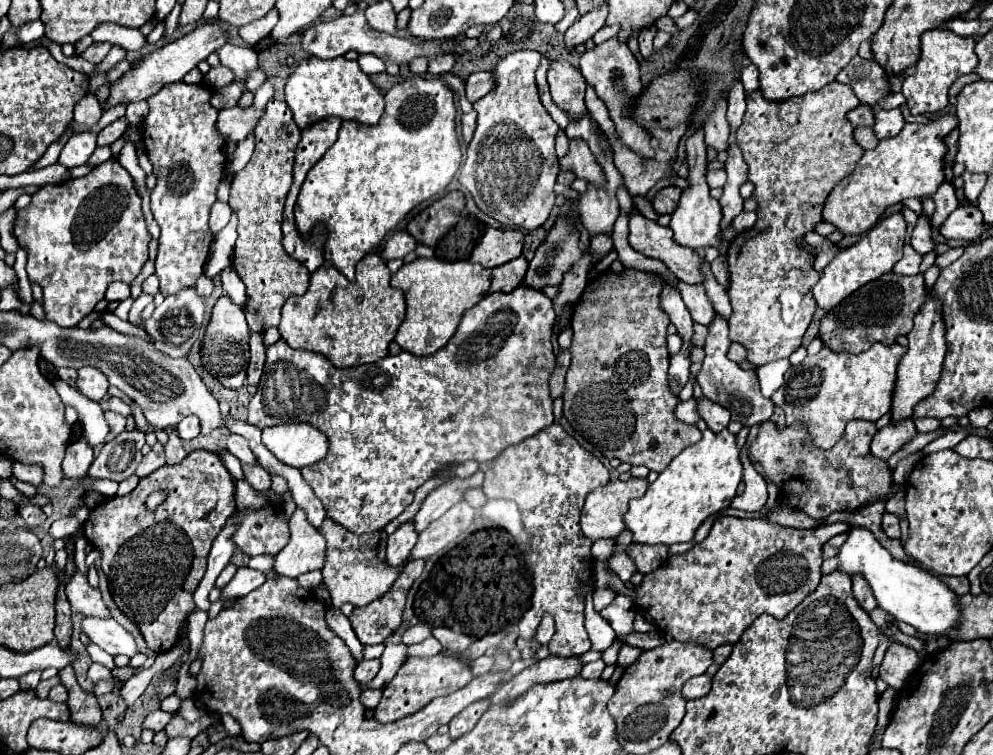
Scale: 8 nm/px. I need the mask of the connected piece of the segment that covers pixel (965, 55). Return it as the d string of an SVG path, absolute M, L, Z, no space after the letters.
M929 30L921 38L921 58L919 62L905 74L901 94L907 98L909 112L913 116L919 114L933 114L943 110L949 104L949 88L951 84L963 76L971 74L977 68L977 54L975 54L975 38L961 38L951 30Z

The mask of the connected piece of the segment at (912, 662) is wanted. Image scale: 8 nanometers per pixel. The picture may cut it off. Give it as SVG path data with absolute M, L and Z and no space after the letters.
M891 638L891 646L887 648L885 658L879 666L879 678L887 682L891 688L901 690L907 684L909 676L915 674L917 666L919 666L917 652Z

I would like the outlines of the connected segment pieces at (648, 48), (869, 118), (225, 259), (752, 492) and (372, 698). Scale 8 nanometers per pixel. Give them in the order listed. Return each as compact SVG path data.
M655 25L647 27L640 32L638 37L639 50L644 58L651 56L653 52L653 39L656 35L657 28Z
M859 104L857 108L853 108L849 112L849 122L853 124L853 128L861 128L861 126L873 126L875 124L875 116L873 110L867 104Z
M237 212L231 214L229 224L215 236L209 252L209 260L205 264L205 276L215 278L223 268L231 266L231 256L233 256L233 246L237 240Z
M746 445L741 448L741 462L745 466L745 476L743 476L743 480L745 480L745 492L739 494L733 500L731 508L755 514L755 512L763 510L765 504L767 504L767 496L769 496L767 494L767 484L765 484L763 476L753 468L753 462L749 458L749 450Z
M363 690L361 692L361 702L365 708L375 708L379 704L381 698L381 690Z

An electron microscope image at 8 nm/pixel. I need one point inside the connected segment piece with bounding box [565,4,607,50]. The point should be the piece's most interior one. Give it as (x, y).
(584, 28)

